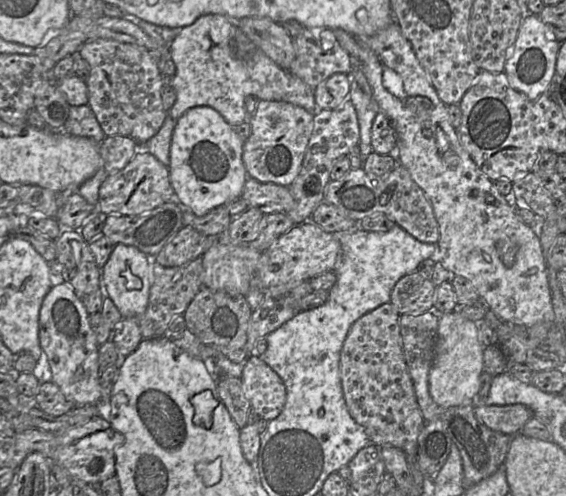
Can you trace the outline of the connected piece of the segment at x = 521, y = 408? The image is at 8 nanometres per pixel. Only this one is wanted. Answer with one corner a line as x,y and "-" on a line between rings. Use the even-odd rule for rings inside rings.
523,404
476,405
476,419
488,428
504,434
517,434
533,417
532,410

